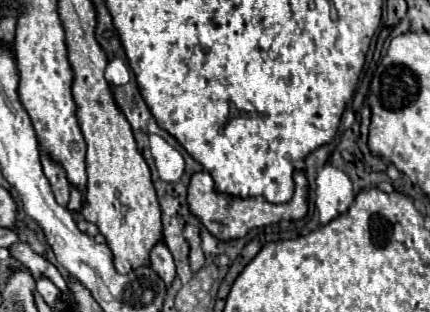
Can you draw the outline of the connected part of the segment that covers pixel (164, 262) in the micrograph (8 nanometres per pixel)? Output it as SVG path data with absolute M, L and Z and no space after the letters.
M158 242L158 246L154 246L154 250L150 250L150 266L160 274L160 278L166 282L166 286L172 284L172 280L176 276L176 268L174 268L174 258L164 242Z

